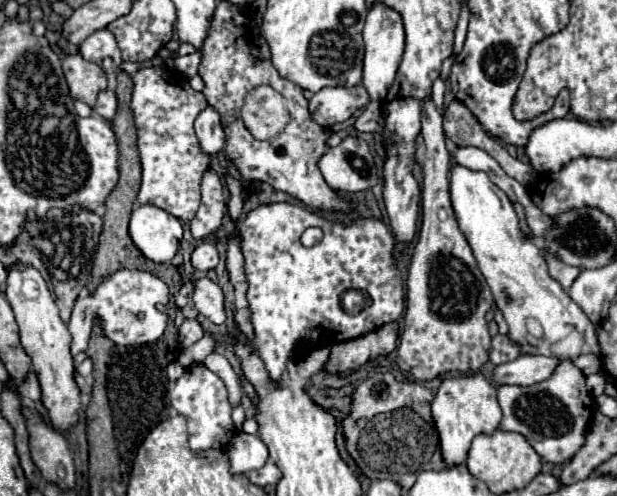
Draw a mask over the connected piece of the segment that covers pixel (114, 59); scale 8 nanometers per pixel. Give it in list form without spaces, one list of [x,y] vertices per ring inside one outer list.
[[[100,29],[100,31],[92,33],[80,45],[80,53],[86,61],[92,61],[92,63],[100,65],[108,75],[116,73],[122,65],[122,57],[120,57],[116,37],[108,29]]]

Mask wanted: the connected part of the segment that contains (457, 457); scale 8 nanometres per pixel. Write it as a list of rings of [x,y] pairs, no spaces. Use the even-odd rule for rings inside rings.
[[[482,373],[444,379],[432,401],[432,417],[440,435],[444,461],[448,465],[460,465],[466,461],[472,439],[478,433],[492,433],[500,425],[502,411],[496,401],[496,387]]]

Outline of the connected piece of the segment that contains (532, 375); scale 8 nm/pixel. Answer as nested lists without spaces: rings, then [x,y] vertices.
[[[520,355],[514,361],[502,363],[494,369],[494,379],[500,385],[520,385],[528,387],[538,381],[546,381],[550,373],[554,373],[554,365],[558,365],[558,357],[542,357],[542,355]]]

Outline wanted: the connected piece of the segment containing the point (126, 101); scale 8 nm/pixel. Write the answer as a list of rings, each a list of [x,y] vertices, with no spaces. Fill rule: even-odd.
[[[118,71],[118,87],[116,87],[116,97],[118,97],[118,113],[114,117],[114,133],[118,139],[118,149],[120,149],[120,179],[118,185],[114,187],[114,191],[110,193],[110,197],[106,199],[106,213],[104,213],[104,227],[100,233],[100,241],[98,241],[98,251],[96,251],[96,259],[94,259],[94,267],[90,273],[90,281],[88,281],[88,289],[94,291],[100,283],[100,279],[104,279],[106,275],[110,275],[116,269],[138,269],[138,271],[148,271],[154,273],[158,279],[162,279],[172,293],[178,293],[178,289],[184,285],[182,283],[182,275],[180,271],[172,265],[172,263],[152,263],[148,261],[138,247],[132,243],[130,233],[128,233],[128,221],[130,221],[130,213],[132,213],[132,205],[136,201],[138,195],[138,187],[140,187],[140,179],[142,179],[142,163],[140,163],[140,153],[138,153],[138,137],[136,137],[136,125],[134,125],[134,115],[130,109],[130,97],[132,97],[132,77],[126,71]]]

